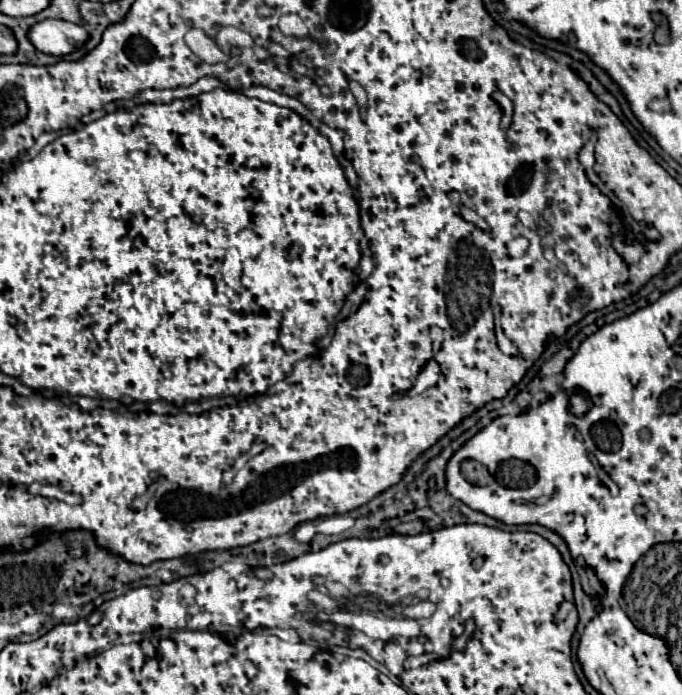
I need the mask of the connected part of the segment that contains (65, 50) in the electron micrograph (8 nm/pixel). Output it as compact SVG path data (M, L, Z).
M45 19L31 27L29 39L41 53L65 57L77 51L89 39L89 33L81 25L69 21Z

